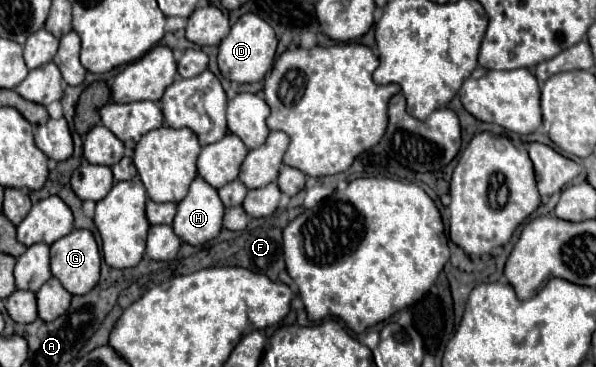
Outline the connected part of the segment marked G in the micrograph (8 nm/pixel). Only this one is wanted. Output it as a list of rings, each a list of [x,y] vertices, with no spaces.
[[[73,230],[51,244],[51,272],[71,294],[87,294],[99,280],[101,256],[89,230]]]

